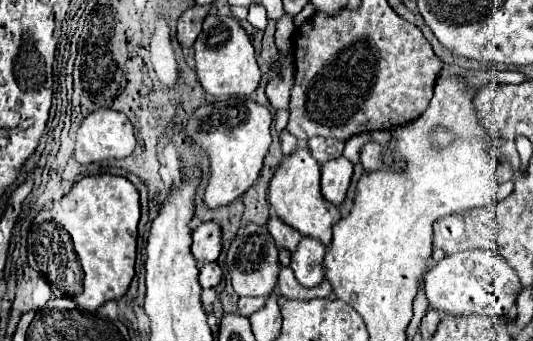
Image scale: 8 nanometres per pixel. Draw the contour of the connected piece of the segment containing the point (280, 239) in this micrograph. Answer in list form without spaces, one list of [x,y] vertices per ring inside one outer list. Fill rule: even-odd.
[[[274,216],[268,222],[268,230],[270,230],[270,234],[272,234],[278,250],[288,250],[290,254],[296,252],[296,246],[300,244],[300,238],[302,238],[300,232],[296,232],[290,226],[286,226],[282,220],[278,220]]]

